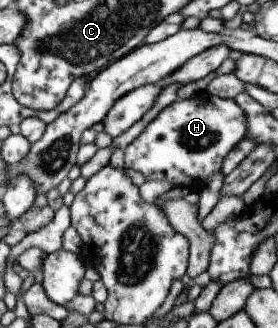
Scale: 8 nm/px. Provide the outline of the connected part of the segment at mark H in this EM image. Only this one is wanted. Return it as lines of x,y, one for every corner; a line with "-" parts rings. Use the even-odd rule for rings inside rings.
199,92
184,100
175,100
165,106
144,128
143,131
123,150
124,167
139,171
147,180
169,181
172,188
193,188
201,186
206,179
221,169
225,155
244,139
248,123
244,111
233,98
220,98
209,92

